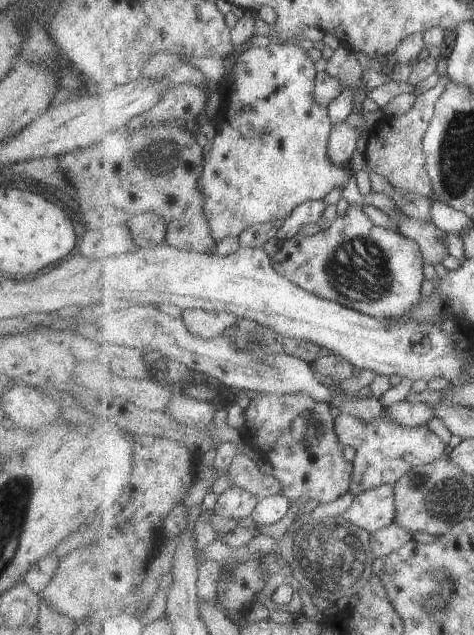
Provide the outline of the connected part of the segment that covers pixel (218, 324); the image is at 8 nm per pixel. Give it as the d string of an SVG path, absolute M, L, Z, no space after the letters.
M200 308L180 310L187 328L194 334L203 338L220 335L224 329L239 322L239 317L228 312L204 311Z

